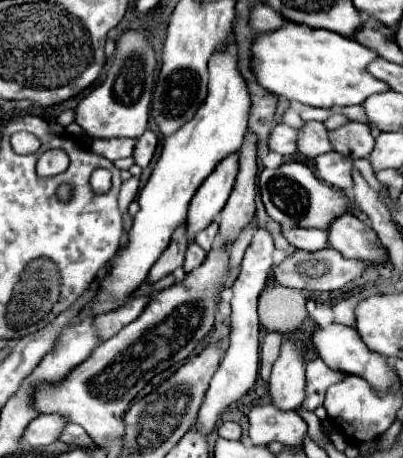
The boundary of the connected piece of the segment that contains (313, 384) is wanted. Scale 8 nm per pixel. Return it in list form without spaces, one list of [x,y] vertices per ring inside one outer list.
[[[314,359],[306,363],[306,399],[304,399],[304,407],[314,411],[316,407],[320,407],[324,403],[324,393],[326,389],[340,381],[342,373],[332,371],[330,367],[326,367],[326,363],[322,359]]]

